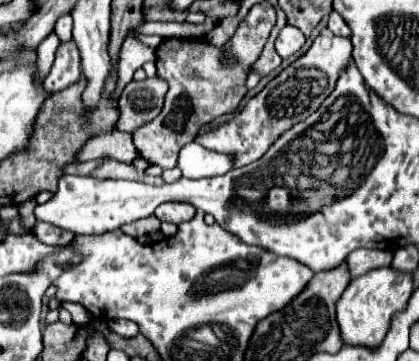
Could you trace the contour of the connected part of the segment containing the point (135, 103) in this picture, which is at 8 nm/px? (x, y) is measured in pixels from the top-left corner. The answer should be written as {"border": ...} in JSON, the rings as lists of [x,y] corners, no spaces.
{"border":[[[146,78],[142,82],[130,82],[120,96],[120,120],[118,130],[134,132],[146,122],[154,120],[162,106],[168,84],[162,78]]]}

